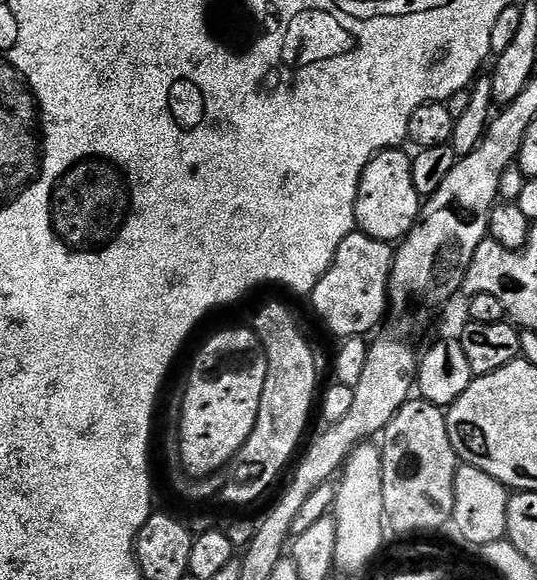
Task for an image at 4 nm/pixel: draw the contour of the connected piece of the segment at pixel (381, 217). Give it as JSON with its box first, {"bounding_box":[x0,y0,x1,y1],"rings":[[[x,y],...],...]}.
{"bounding_box":[355,148,423,244],"rings":[[[401,148],[380,150],[371,159],[361,177],[355,204],[356,229],[390,244],[400,243],[413,231],[423,209],[423,196],[415,188],[413,179],[413,158],[403,151]]]}

